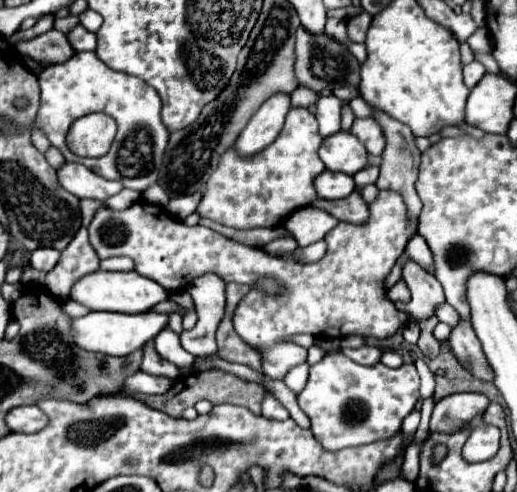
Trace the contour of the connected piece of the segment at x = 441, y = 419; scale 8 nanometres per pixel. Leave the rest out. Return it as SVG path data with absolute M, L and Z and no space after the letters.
M449 394L435 402L431 414L431 430L435 432L457 432L473 418L485 412L489 400L485 394Z

